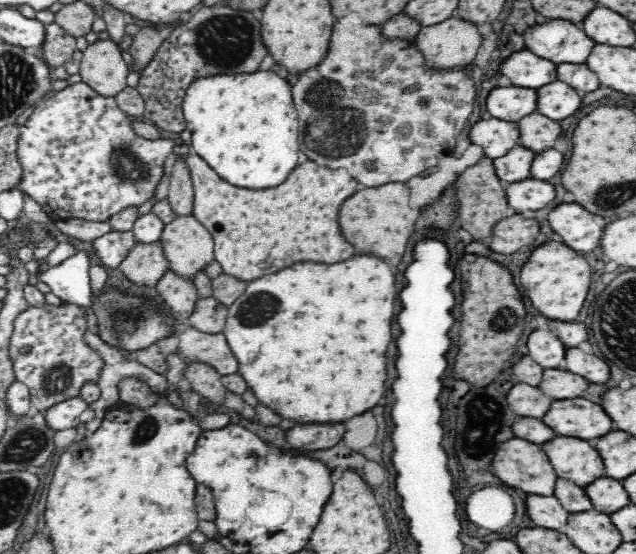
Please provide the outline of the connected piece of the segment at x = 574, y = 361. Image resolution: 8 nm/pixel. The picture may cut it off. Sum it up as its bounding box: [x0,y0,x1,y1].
[566,348,610,384]

